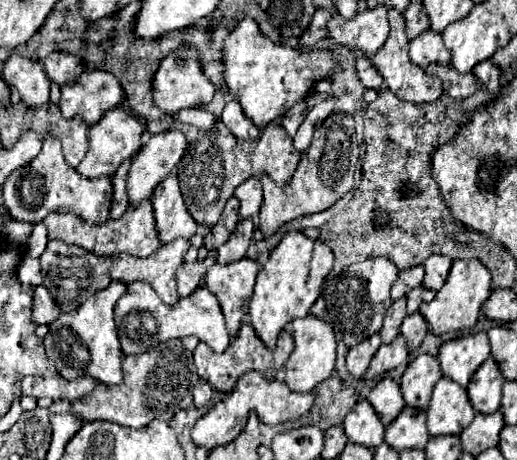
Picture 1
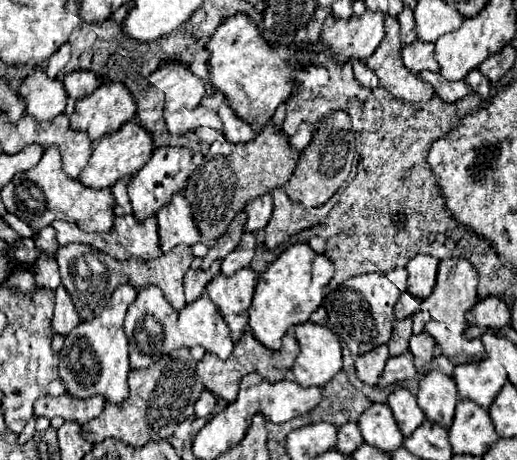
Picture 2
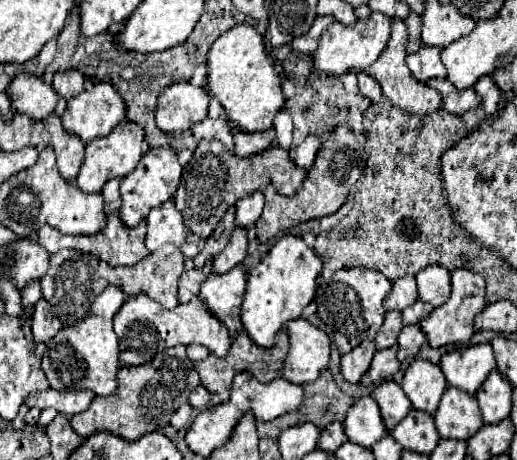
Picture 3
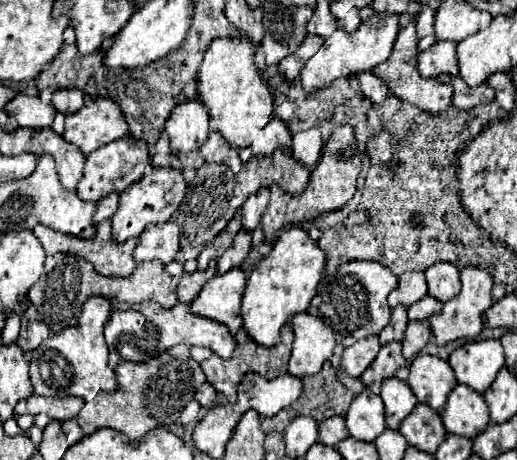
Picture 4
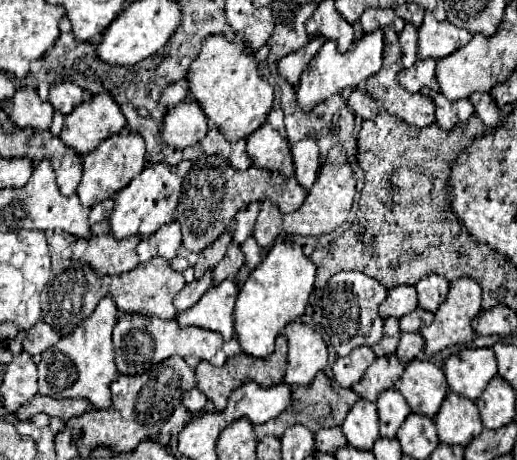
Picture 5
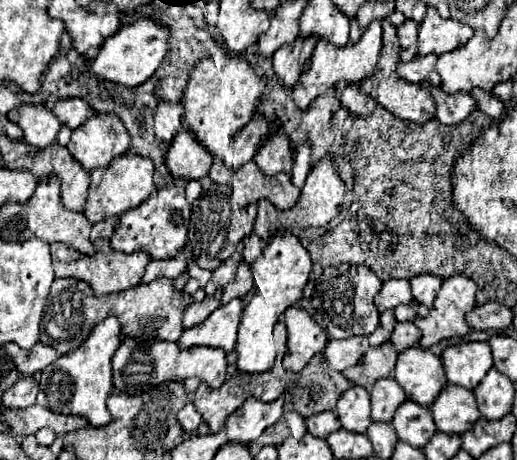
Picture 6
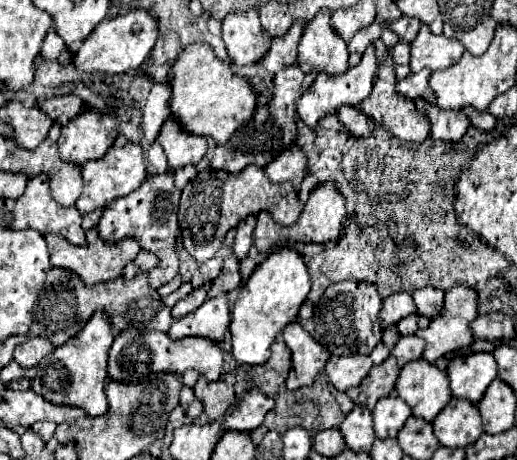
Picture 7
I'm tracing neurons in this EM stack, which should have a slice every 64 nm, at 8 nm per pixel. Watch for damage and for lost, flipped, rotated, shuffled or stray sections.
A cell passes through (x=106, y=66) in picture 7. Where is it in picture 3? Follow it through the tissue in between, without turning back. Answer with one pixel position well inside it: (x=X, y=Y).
(x=168, y=16)

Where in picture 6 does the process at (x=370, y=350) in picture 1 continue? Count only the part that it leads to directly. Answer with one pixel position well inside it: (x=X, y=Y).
(x=341, y=354)

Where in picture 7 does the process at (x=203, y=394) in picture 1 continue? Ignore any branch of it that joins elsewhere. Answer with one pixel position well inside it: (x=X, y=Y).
(x=194, y=407)

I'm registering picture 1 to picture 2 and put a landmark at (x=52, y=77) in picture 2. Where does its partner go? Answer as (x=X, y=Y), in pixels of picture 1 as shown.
(x=31, y=68)

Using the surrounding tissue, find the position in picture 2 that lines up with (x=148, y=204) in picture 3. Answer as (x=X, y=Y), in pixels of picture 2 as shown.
(x=156, y=209)

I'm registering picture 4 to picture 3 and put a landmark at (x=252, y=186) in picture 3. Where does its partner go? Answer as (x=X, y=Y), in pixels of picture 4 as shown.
(x=260, y=179)

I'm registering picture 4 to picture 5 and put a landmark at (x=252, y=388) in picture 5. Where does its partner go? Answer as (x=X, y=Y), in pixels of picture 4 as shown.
(x=258, y=383)

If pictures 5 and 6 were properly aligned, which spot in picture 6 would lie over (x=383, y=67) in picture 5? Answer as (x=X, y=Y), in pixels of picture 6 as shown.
(x=384, y=53)

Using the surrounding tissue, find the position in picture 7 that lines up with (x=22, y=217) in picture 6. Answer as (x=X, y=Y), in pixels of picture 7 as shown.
(x=16, y=208)

